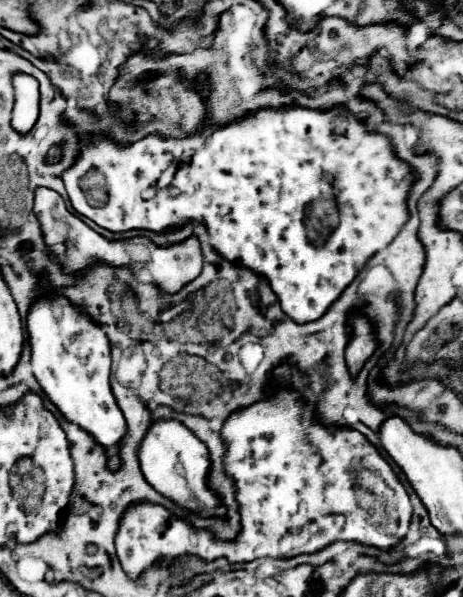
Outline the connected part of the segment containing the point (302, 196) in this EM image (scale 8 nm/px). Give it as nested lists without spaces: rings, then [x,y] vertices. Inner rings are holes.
[[[298,104],[260,108],[254,114],[250,112],[224,126],[216,126],[206,118],[202,128],[186,138],[150,134],[138,142],[122,144],[110,134],[94,134],[90,138],[80,136],[76,162],[62,172],[74,210],[106,230],[124,232],[146,228],[160,232],[170,226],[182,226],[186,220],[204,222],[214,250],[226,260],[266,276],[280,298],[282,310],[300,324],[318,320],[364,268],[366,260],[386,248],[402,230],[402,224],[410,218],[408,194],[414,178],[414,168],[396,154],[394,144],[386,134],[370,130],[366,122],[356,116],[350,116],[350,136],[338,134],[330,120],[330,110],[302,108]],[[172,164],[176,172],[170,184],[160,188],[158,180]],[[92,170],[100,174],[98,188],[82,182]],[[324,176],[330,176],[332,188],[324,188]],[[172,188],[178,190],[176,196],[170,196]],[[328,192],[336,196],[340,224],[322,246],[314,246],[304,228],[302,210],[310,200]]]

